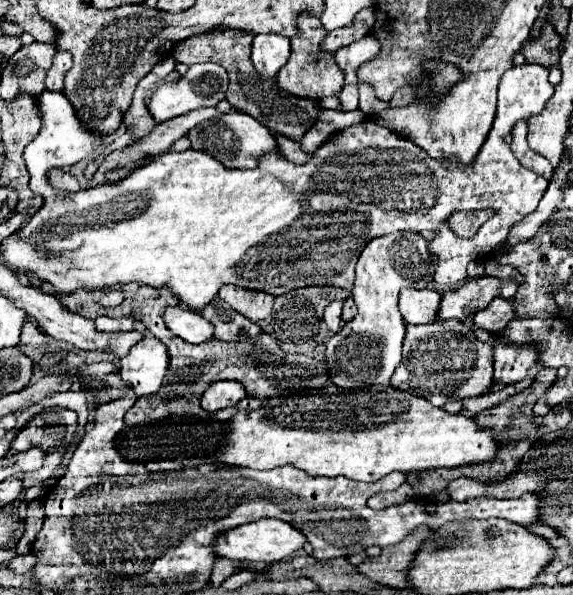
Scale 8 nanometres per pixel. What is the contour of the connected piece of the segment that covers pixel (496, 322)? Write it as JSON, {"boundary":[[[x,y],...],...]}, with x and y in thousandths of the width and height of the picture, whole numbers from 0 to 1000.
{"boundary":[[[862,501],[845,521],[827,528],[831,548],[838,548],[838,551],[845,551],[852,558],[876,555],[894,534],[897,534],[897,518],[880,501]]]}

